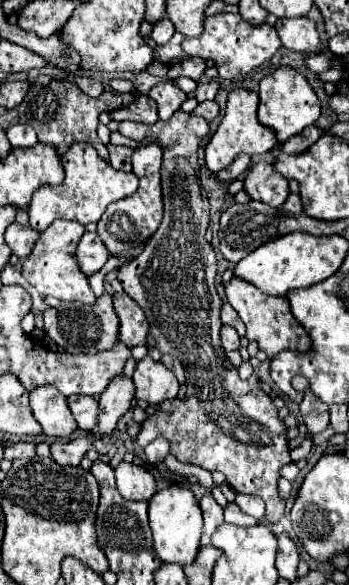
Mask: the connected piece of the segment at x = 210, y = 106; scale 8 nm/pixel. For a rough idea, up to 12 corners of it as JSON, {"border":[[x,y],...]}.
{"border":[[216,101],[198,103],[192,113],[208,121],[216,119],[220,107]]}

